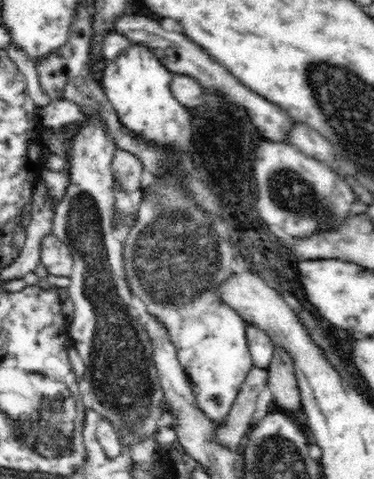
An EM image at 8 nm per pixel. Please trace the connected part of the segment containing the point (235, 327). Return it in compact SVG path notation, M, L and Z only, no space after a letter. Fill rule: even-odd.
M172 170L166 172L166 176L142 190L136 224L130 226L123 244L123 270L129 290L144 302L147 312L164 326L169 340L176 347L180 364L187 372L188 381L196 395L196 404L208 415L208 419L220 423L228 419L228 412L231 412L232 404L253 367L246 333L248 322L219 296L220 286L228 276L232 276L232 262L241 250L230 243L225 233L216 230L218 225L215 225L215 216L204 212L186 194L178 178L178 170L174 172L176 174L172 174Z

